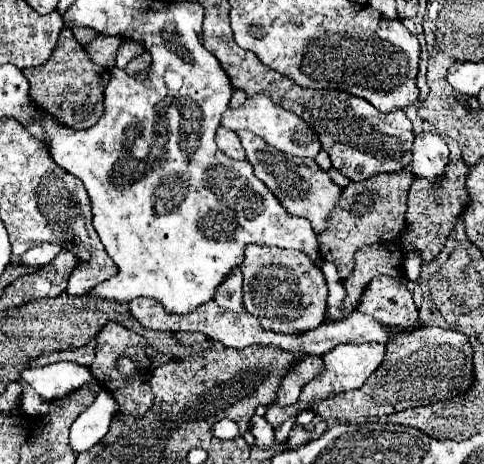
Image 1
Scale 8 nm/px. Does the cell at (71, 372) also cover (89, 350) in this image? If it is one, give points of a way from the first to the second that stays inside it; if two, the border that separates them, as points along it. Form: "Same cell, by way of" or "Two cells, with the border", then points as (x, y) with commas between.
Two cells, with the border (30, 366), (32, 368), (37, 368), (60, 362), (73, 362), (78, 363), (79, 365), (83, 365), (83, 367), (89, 368)

